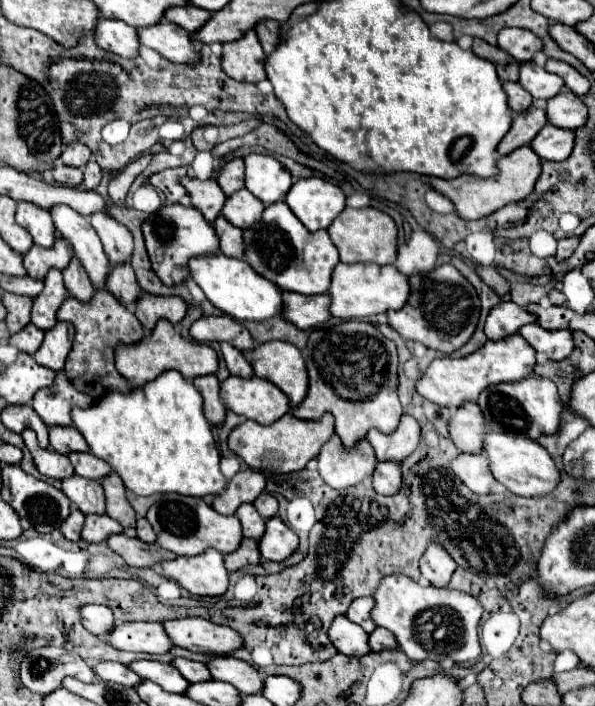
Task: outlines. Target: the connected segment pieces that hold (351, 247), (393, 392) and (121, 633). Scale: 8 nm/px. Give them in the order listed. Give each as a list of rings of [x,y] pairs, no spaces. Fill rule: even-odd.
[[[346,207],[328,227],[328,233],[340,253],[340,261],[344,263],[380,263],[388,265],[396,261],[398,253],[398,227],[394,219],[378,209],[364,207],[352,209]]]
[[[344,321],[340,325],[322,327],[312,331],[306,349],[302,351],[308,367],[310,389],[302,405],[294,409],[298,419],[320,419],[324,413],[332,413],[336,419],[336,435],[342,443],[352,449],[358,441],[366,437],[366,433],[374,427],[382,433],[392,433],[402,417],[402,405],[398,401],[398,353],[396,345],[386,339],[372,323],[362,321]]]
[[[130,621],[110,629],[106,641],[122,651],[144,651],[144,653],[166,653],[172,647],[164,629],[158,623]]]

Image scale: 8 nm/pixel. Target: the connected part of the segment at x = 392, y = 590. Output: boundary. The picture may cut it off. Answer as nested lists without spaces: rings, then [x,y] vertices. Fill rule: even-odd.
[[[392,573],[382,577],[374,593],[374,601],[374,623],[388,629],[396,637],[398,647],[412,661],[432,659],[442,663],[450,659],[458,665],[466,661],[476,661],[480,657],[478,621],[482,617],[482,605],[470,593],[448,587],[438,589],[434,585],[422,587],[402,573]]]

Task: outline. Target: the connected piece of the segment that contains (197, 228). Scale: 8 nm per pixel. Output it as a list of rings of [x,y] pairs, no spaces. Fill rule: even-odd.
[[[164,205],[156,213],[152,213],[144,225],[144,239],[146,249],[152,261],[152,269],[162,279],[164,285],[174,287],[184,283],[184,279],[190,279],[188,261],[198,255],[216,255],[220,251],[220,239],[214,231],[214,227],[204,221],[202,213],[196,207],[184,207],[184,205]]]

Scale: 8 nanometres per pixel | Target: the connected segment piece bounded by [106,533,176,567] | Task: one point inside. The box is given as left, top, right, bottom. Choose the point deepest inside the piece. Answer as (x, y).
(137, 553)

